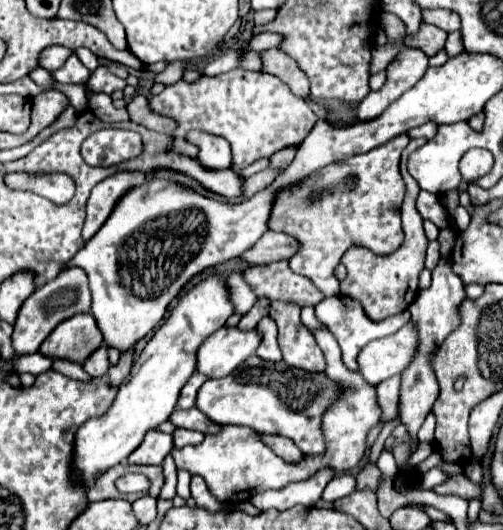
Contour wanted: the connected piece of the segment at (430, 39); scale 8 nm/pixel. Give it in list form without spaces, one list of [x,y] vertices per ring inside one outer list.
[[[421,24],[421,34],[417,34],[413,42],[405,42],[405,44],[423,50],[427,56],[435,56],[439,50],[443,50],[445,40],[447,40],[447,34],[443,30],[439,30],[437,26]]]

